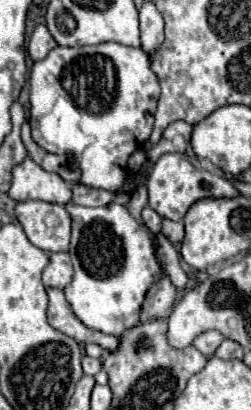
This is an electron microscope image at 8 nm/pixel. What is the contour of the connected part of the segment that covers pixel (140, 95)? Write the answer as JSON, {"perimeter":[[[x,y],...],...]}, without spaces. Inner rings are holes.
{"perimeter":[[[102,42],[96,46],[64,48],[56,46],[44,60],[34,62],[30,72],[30,128],[36,144],[46,152],[60,154],[60,148],[48,144],[40,130],[38,120],[46,116],[60,96],[70,98],[80,108],[80,128],[84,134],[94,136],[94,142],[78,156],[80,184],[108,190],[112,194],[122,192],[128,178],[128,158],[134,150],[152,134],[154,108],[158,102],[158,78],[150,68],[150,56],[142,48],[130,48],[118,42]],[[66,66],[66,78],[74,78],[74,88],[68,92],[62,86]]]}

